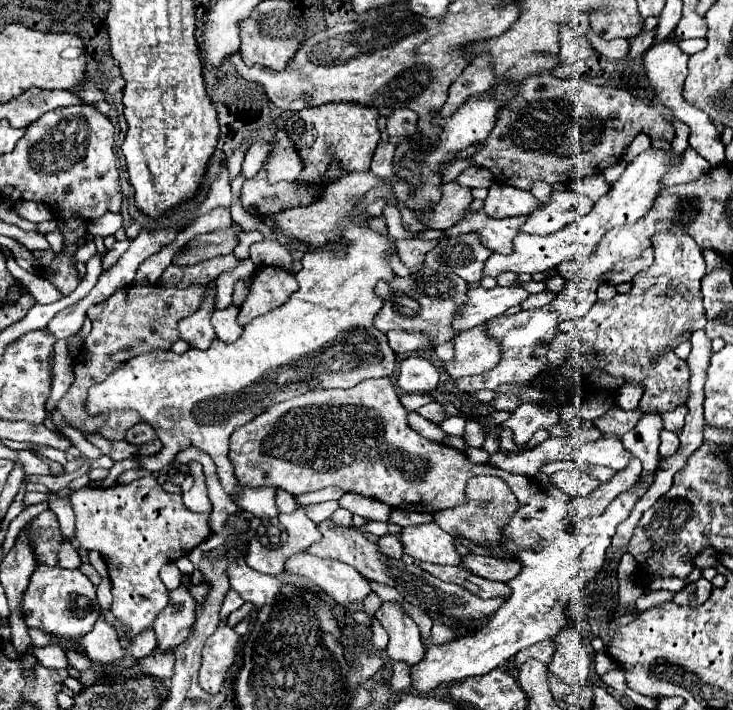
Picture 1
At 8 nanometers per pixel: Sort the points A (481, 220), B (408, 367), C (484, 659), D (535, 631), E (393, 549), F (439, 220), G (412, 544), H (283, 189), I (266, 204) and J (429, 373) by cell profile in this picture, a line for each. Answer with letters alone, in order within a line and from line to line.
A
B J
C D
E
F
G
H I

